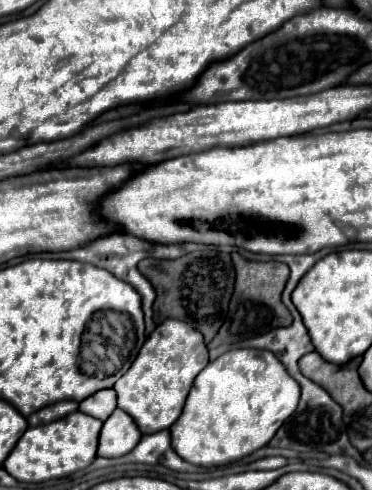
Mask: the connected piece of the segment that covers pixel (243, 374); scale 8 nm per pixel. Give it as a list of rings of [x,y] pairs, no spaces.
[[[239,348],[209,362],[195,378],[183,414],[169,428],[175,452],[195,466],[221,466],[263,448],[295,412],[299,384],[267,350]]]

